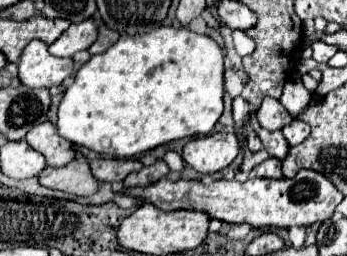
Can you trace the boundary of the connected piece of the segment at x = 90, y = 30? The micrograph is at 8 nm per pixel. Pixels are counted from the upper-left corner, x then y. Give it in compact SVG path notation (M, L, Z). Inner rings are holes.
M85 19L81 23L69 25L69 29L49 45L49 53L55 57L73 57L77 51L89 49L97 39L97 27L93 19Z

